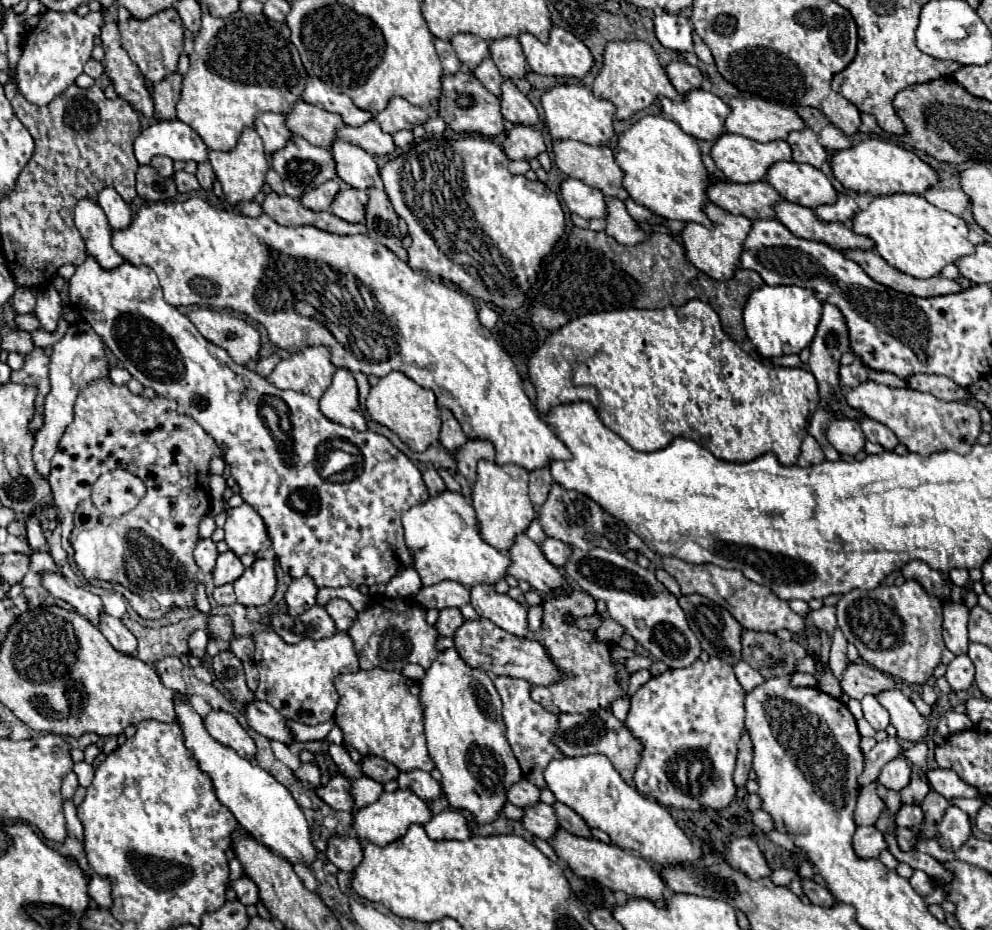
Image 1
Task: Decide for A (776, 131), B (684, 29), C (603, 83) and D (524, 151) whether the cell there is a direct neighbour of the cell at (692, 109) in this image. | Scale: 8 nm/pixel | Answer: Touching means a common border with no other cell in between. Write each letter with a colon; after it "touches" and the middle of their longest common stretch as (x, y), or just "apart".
A: touches (728, 115)
B: apart
C: touches (671, 99)
D: apart

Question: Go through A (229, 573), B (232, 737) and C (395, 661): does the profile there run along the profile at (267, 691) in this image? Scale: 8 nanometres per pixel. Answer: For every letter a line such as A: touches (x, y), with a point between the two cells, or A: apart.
A: apart
B: apart
C: touches (354, 650)

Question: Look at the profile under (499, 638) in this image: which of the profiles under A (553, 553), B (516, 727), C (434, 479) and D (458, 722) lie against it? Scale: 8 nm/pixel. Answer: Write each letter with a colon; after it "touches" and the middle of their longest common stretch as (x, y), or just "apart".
A: apart
B: touches (515, 677)
C: apart
D: touches (470, 665)

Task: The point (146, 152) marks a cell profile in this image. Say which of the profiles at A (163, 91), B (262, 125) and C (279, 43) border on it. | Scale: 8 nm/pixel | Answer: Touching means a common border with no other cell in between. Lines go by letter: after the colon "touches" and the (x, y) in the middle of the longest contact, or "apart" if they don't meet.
A: touches (166, 121)
B: apart
C: touches (195, 131)

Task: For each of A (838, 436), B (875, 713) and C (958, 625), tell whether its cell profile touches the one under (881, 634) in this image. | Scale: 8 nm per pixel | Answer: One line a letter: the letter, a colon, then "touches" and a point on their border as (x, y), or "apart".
A: apart
B: apart
C: touches (941, 625)

